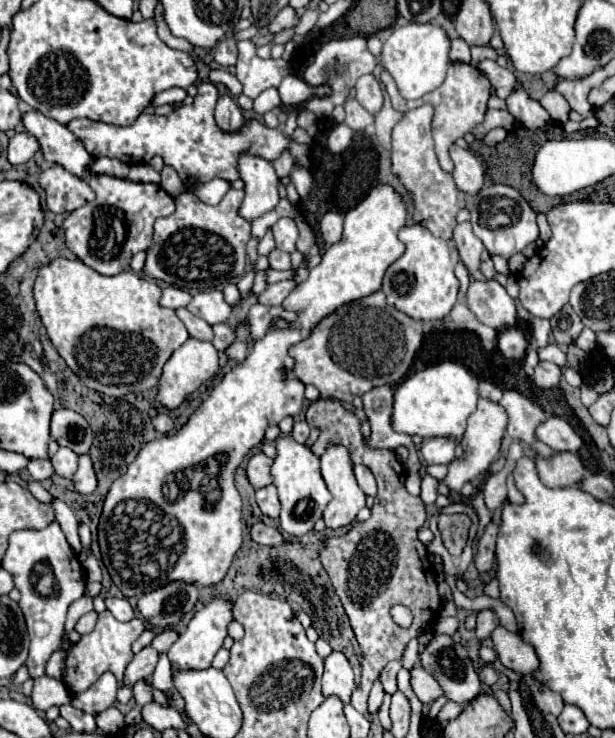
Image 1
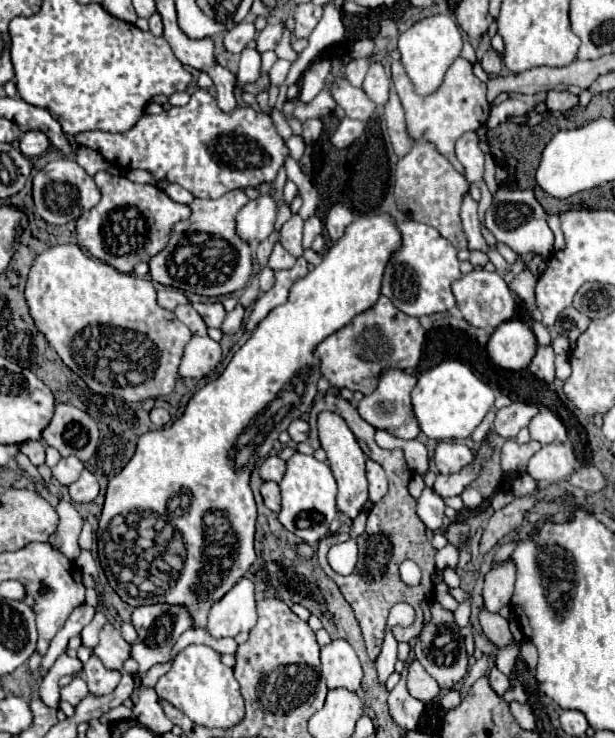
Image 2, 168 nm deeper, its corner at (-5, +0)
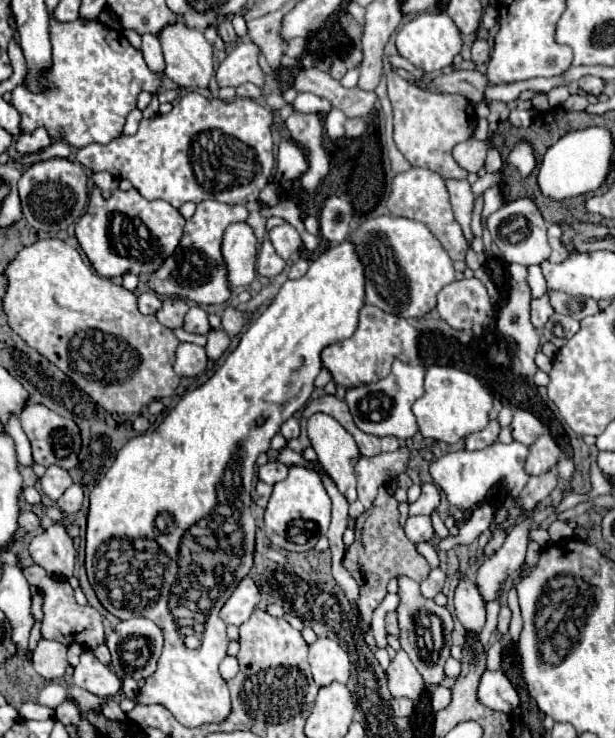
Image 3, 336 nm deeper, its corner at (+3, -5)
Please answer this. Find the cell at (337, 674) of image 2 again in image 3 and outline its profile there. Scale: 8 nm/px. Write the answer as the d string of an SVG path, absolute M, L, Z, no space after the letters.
M317 639L309 645L309 665L317 687L331 685L333 681L347 683L351 673L347 651L333 639Z

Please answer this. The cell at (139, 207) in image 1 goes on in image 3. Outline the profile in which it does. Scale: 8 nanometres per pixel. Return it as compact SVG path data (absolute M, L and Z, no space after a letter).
M91 185L89 205L87 205L87 211L81 215L81 219L77 221L75 235L77 235L81 249L85 251L87 259L91 261L93 269L99 275L103 275L103 277L117 277L117 275L125 275L125 273L149 275L155 269L159 269L159 265L175 251L175 247L183 235L183 225L185 225L185 217L179 213L179 209L175 209L167 201L161 201L161 199L147 201L139 195L137 189L129 189L129 191L115 189L111 193L111 197L105 197L97 185Z

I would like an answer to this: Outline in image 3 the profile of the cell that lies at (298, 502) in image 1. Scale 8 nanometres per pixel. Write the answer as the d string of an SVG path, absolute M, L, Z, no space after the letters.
M289 467L287 479L273 485L273 495L265 509L265 535L273 545L289 551L309 551L315 547L319 537L329 529L331 499L319 479L309 467Z

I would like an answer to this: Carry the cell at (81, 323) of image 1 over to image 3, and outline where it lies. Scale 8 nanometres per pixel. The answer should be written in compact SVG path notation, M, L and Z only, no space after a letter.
M43 239L31 247L19 251L5 271L9 279L7 293L3 297L3 309L9 317L11 329L21 335L29 347L37 349L53 365L57 365L73 383L85 391L97 405L107 411L131 415L139 413L155 399L171 397L179 385L179 377L173 371L175 349L179 339L175 333L161 325L155 315L143 315L137 309L137 295L123 285L115 285L111 279L97 275L87 267L75 247L59 239Z

